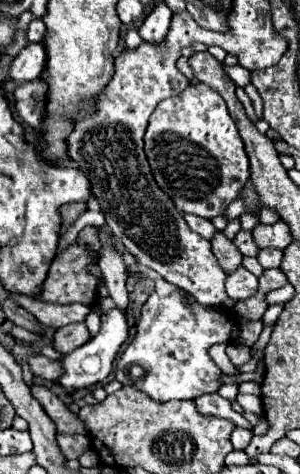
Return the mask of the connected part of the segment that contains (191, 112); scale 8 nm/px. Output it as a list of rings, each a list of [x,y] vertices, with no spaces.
[[[196,83],[176,97],[158,103],[146,135],[146,157],[158,187],[168,193],[180,213],[214,219],[248,183],[248,155],[224,99],[208,85]]]

